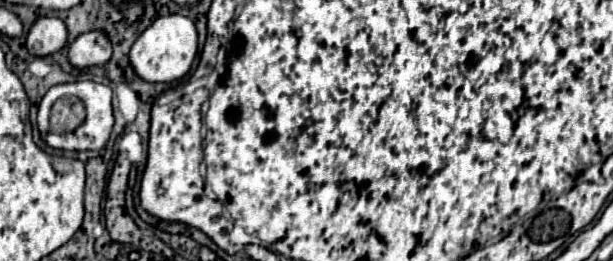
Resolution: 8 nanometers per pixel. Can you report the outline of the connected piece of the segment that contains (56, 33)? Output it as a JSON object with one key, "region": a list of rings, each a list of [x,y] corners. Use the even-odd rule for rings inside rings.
{"region":[[[39,16],[29,34],[27,34],[27,50],[33,56],[49,56],[61,50],[67,42],[65,22],[57,16]]]}

